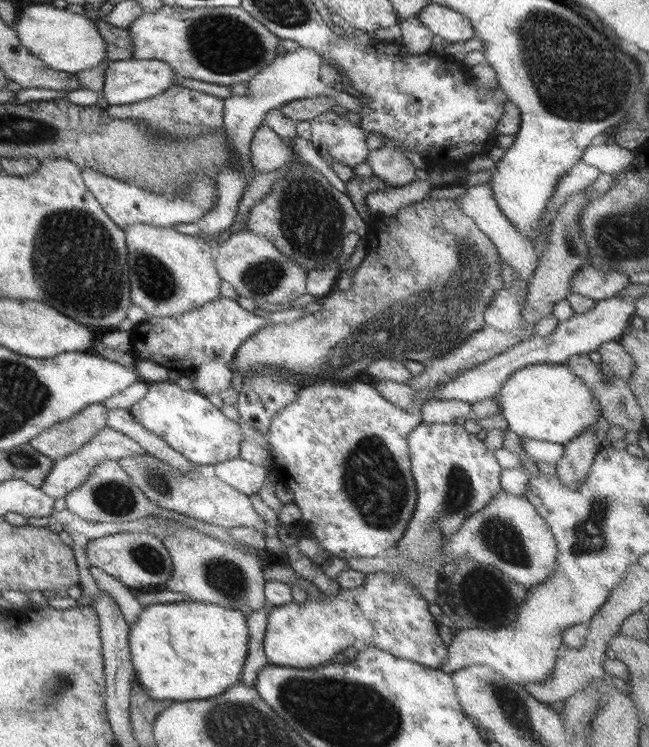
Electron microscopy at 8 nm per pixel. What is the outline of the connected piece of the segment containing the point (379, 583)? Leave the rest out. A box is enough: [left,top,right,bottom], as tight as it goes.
[263,571,447,669]

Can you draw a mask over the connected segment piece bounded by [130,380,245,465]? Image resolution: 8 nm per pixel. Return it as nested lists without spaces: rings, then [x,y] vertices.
[[[154,382],[148,393],[130,410],[136,422],[148,432],[164,439],[176,452],[183,454],[194,464],[216,465],[230,459],[240,458],[242,434],[239,422],[231,421],[221,410],[213,406],[206,396],[184,382]]]

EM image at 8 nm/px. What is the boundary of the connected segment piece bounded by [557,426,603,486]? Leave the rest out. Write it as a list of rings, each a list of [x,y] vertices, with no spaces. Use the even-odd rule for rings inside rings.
[[[594,426],[566,444],[565,455],[557,462],[560,482],[567,486],[577,486],[583,482],[602,447]]]

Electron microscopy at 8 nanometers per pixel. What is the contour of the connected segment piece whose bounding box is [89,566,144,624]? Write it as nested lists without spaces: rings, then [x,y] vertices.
[[[90,566],[89,571],[95,579],[98,588],[108,593],[116,601],[120,612],[124,615],[124,620],[128,624],[135,623],[144,606],[131,593],[129,587],[122,584],[120,580],[112,578],[110,574],[106,574],[104,570],[96,568],[96,566]]]

